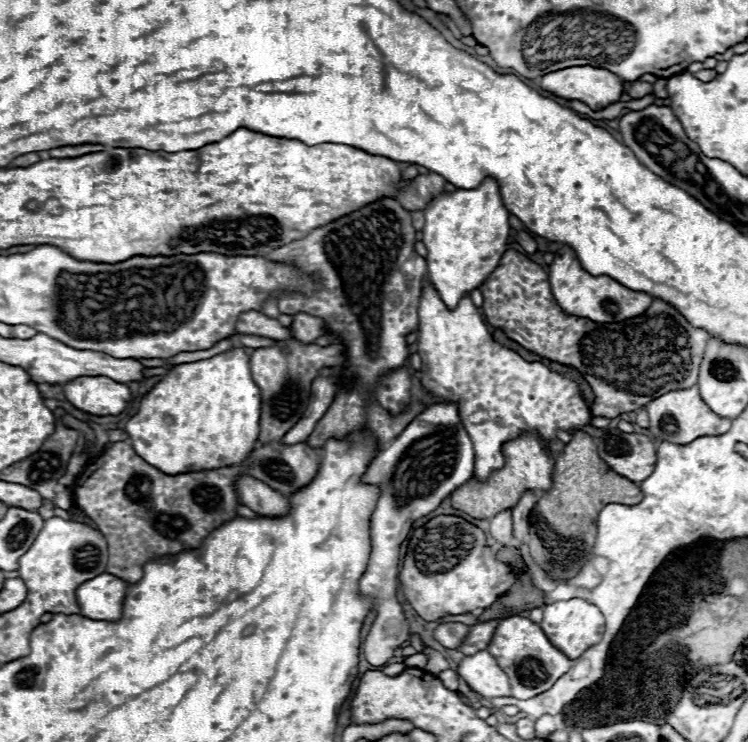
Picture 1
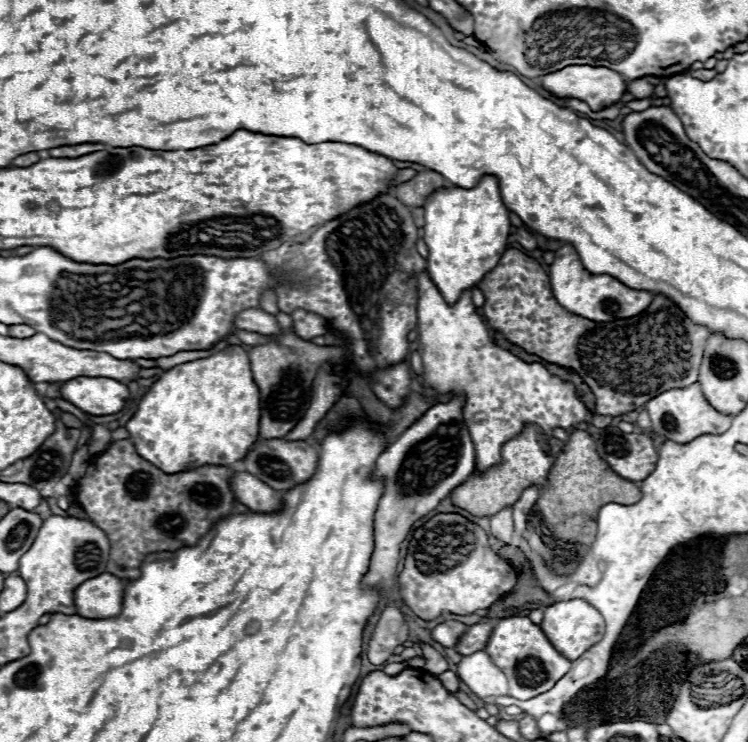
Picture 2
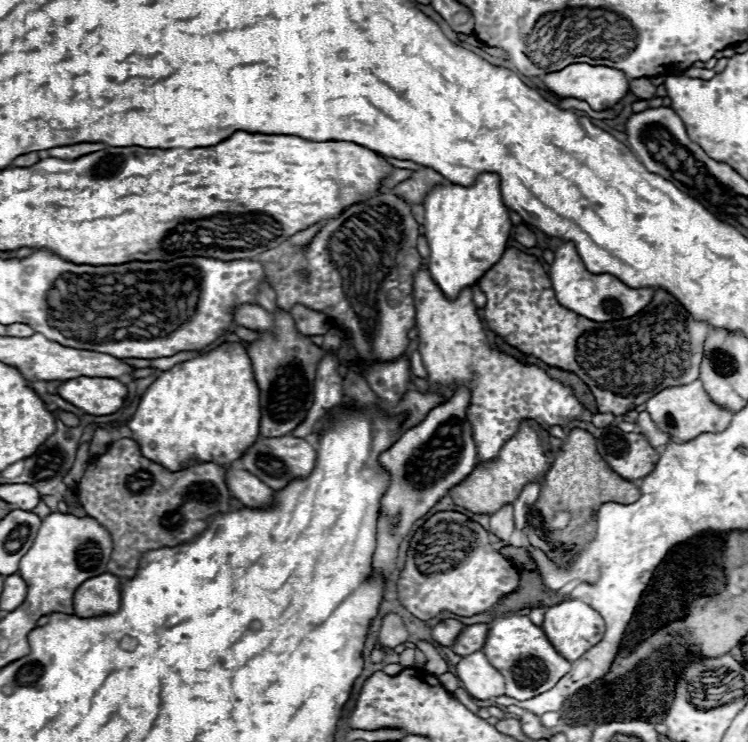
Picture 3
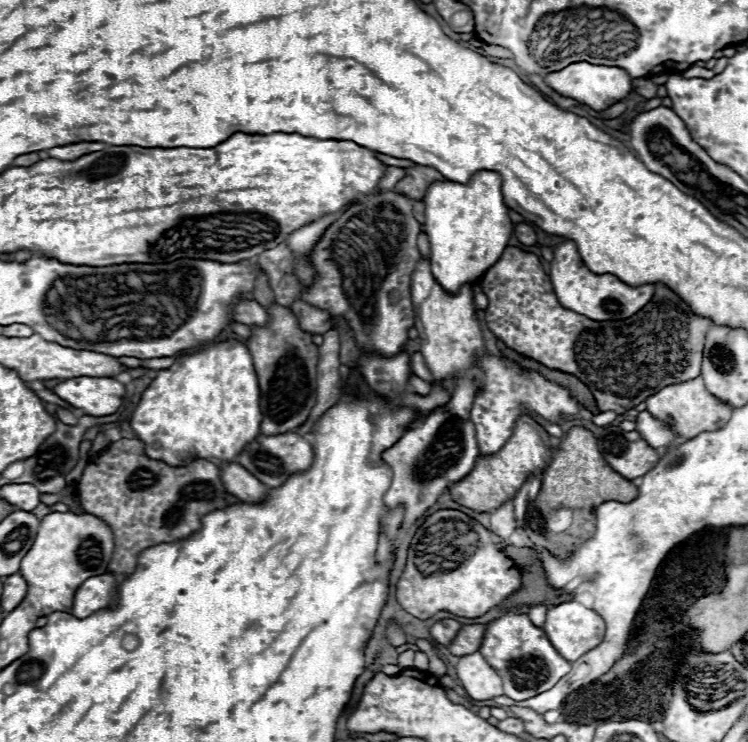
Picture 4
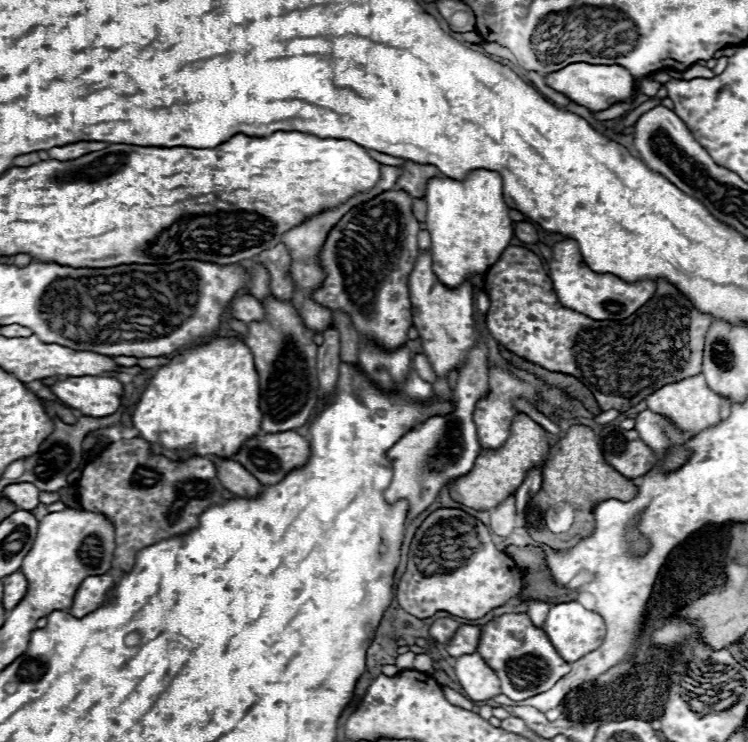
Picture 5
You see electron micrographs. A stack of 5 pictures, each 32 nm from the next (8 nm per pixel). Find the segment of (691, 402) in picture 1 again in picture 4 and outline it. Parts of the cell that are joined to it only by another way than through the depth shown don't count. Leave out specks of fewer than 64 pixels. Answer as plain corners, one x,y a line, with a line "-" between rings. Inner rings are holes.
698,376
690,382
682,382
682,384
672,384
662,388
660,392
656,392
652,398
646,400
646,410
654,416
660,418
660,422
664,422
666,426
672,426
672,430
676,430
676,434
680,434
680,438
690,440
694,436
698,436
700,432
708,432
708,430
718,430
720,426
724,426
728,422
728,418
732,416
732,410
718,402
704,386
704,380

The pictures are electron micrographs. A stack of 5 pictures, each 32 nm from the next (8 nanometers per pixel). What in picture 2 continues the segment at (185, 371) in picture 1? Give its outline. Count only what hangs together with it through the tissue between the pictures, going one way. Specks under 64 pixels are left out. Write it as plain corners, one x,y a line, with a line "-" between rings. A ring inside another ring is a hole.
228,346
210,358
184,362
164,372
142,396
138,412
128,420
126,430
144,460
160,466
166,474
176,474
180,470
192,470
192,466
230,466
240,462
258,440
258,424
260,390
252,378
250,358
242,346

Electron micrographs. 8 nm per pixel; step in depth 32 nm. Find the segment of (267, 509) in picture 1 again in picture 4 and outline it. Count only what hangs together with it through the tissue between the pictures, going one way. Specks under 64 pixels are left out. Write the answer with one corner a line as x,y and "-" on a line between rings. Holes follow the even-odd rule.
230,462
222,464
222,482
226,490
242,502
262,502
268,496
266,484
262,484
256,476
252,476
242,466

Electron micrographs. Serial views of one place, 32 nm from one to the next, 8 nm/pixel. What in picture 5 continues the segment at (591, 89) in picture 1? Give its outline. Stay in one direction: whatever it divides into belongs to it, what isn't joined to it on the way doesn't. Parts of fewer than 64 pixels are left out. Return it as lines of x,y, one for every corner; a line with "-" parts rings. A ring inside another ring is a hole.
588,62
568,64
566,68
562,68
558,72
550,72
544,80
550,88
568,96
576,104
590,108
592,112
606,110
612,104
626,100
634,90
634,78
630,76
630,72
626,68
622,68
622,66
604,66
604,64
588,64

